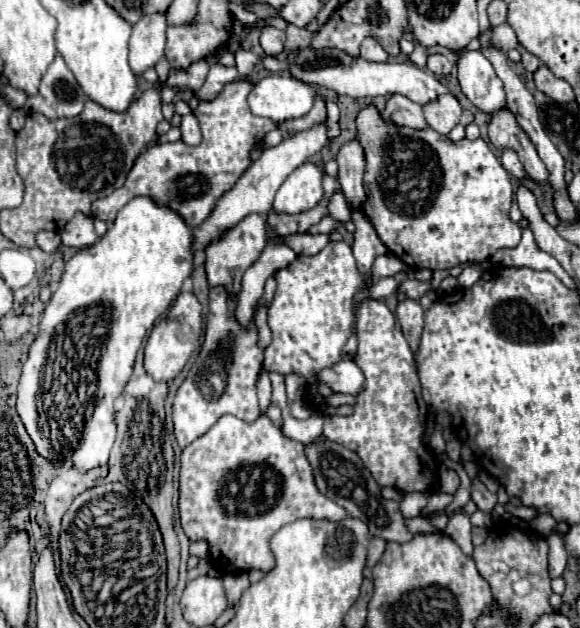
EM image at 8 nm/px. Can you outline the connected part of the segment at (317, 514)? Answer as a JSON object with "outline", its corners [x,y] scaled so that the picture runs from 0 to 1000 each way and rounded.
{"outline":[[[386,661],[376,667],[376,674],[355,689],[348,693],[345,699],[338,699],[334,705],[328,705],[317,718],[314,718],[314,728],[310,728],[310,830],[314,830],[314,842],[317,849],[338,861],[338,858],[355,858],[362,865],[362,887],[369,890],[369,903],[383,912],[400,912],[400,909],[434,909],[434,906],[448,906],[455,912],[469,909],[472,903],[472,884],[469,884],[469,874],[466,874],[466,858],[476,846],[483,846],[483,839],[503,833],[503,830],[514,830],[514,826],[566,826],[572,833],[583,833],[586,826],[593,826],[600,817],[572,801],[562,788],[555,788],[541,769],[541,756],[538,756],[538,744],[531,737],[531,728],[524,725],[524,709],[514,705],[514,702],[503,702],[503,699],[493,699],[486,696],[486,689],[469,677],[469,670],[459,664],[459,661],[448,661],[438,674],[421,674],[414,670],[410,664],[403,661]]]}

